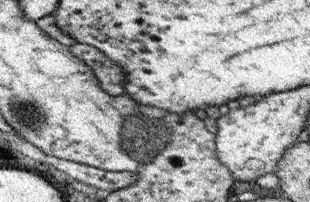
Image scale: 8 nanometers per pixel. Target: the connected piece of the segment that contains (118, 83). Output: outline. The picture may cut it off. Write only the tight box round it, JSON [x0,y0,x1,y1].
[68,43,124,97]

